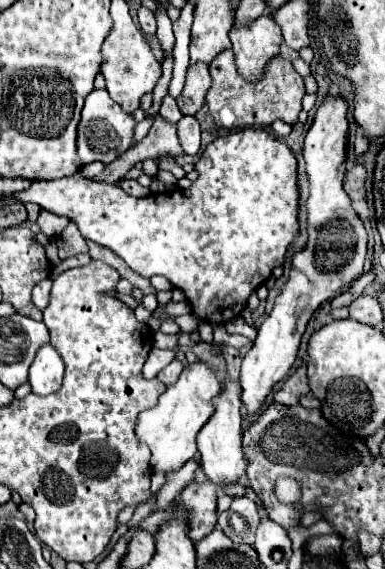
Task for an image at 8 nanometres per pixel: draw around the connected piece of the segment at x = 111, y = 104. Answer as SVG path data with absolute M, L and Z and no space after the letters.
M91 91L85 99L83 107L83 117L79 121L77 129L77 153L81 157L81 165L89 165L93 161L101 161L105 165L113 163L119 155L123 155L133 143L133 129L135 129L135 119L133 115L125 113L111 97L109 93L103 91Z

